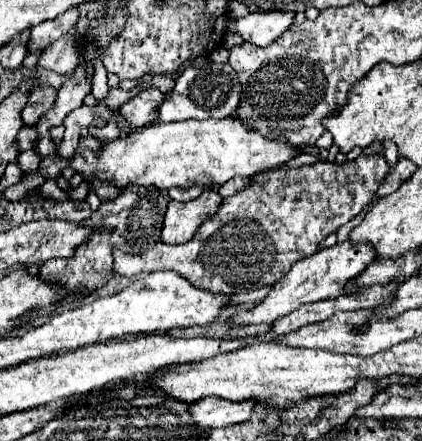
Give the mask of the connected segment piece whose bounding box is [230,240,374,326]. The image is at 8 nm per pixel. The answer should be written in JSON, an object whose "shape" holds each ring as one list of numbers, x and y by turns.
{"shape":[[340,242,334,244,330,248,324,248,308,258,298,260,292,268,290,274,286,274,284,278,280,278,270,294,256,306,248,308,248,310,240,310,230,324,272,324,274,320,290,314,292,310,296,310,300,304,308,304,308,302,318,302,318,300,326,300,326,298,336,298,340,294,344,294,344,286,356,278,370,262,374,260,374,250,370,250,370,246,354,246,352,242]]}

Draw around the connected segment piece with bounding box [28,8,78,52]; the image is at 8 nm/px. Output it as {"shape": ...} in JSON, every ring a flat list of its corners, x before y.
{"shape":[[70,8,64,14,60,14,58,18,50,20,50,22,42,22,38,26,34,26,32,34,30,34,30,42,28,42,28,50,44,50,48,48,52,42,56,42,64,32,68,32,78,20,78,10]]}

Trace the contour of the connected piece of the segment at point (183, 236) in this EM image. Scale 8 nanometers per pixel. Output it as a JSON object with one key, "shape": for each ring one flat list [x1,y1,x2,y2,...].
{"shape":[[204,190,198,198,190,202,168,202,164,216,164,226,160,240,162,242,186,242,194,236,200,224,206,218,212,218,222,202,222,196,216,190]]}

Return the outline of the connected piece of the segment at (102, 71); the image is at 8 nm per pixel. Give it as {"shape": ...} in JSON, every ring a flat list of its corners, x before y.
{"shape":[[100,59,94,60,94,80,92,80,92,90,90,94,96,98,96,100,104,100,108,96,108,76,106,76,106,69]]}

